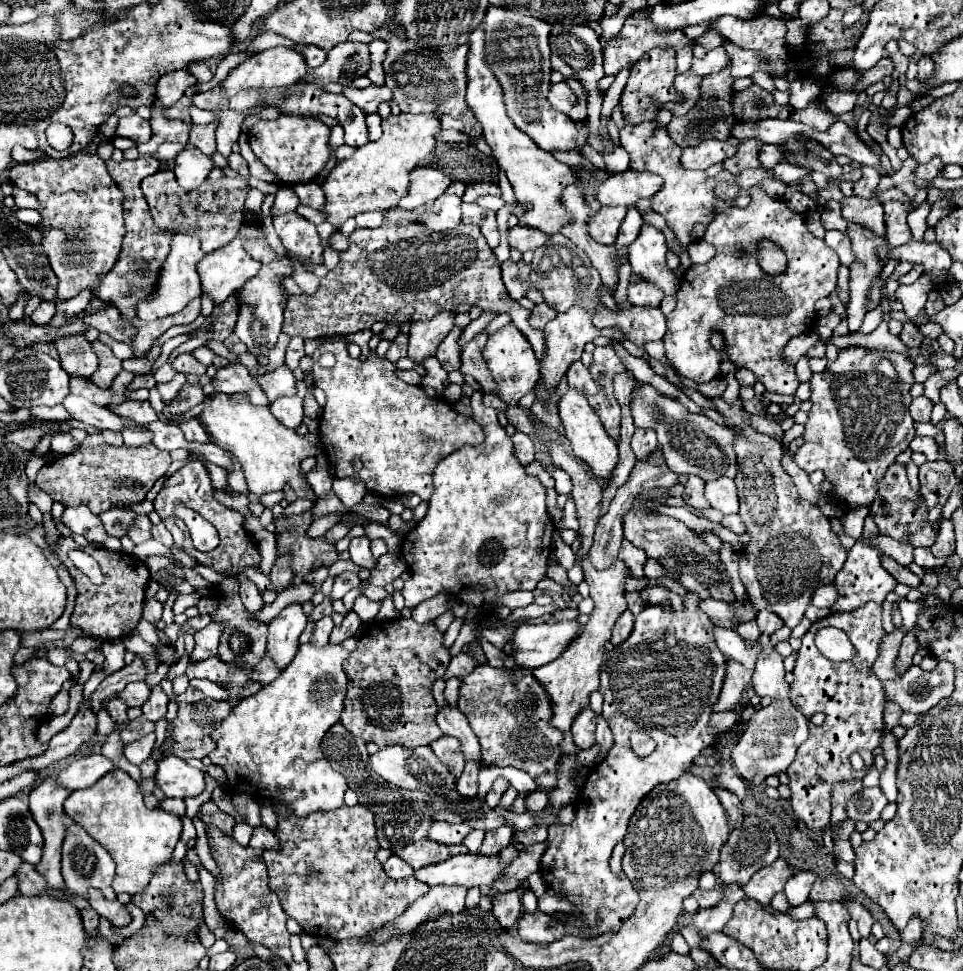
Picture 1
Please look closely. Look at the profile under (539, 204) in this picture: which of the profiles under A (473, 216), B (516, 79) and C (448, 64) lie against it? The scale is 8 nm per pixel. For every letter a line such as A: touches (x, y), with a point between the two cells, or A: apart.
A: apart
B: touches (503, 97)
C: touches (466, 90)

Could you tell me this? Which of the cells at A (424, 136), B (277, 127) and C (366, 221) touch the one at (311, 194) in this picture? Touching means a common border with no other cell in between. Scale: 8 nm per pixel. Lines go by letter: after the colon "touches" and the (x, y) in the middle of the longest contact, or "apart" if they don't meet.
A: touches (323, 196)
B: touches (302, 182)
C: apart

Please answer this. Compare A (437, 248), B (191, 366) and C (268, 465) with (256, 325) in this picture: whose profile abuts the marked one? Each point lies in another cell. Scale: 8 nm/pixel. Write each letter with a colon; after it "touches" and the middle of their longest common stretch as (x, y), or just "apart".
A: touches (283, 312)
B: apart
C: apart

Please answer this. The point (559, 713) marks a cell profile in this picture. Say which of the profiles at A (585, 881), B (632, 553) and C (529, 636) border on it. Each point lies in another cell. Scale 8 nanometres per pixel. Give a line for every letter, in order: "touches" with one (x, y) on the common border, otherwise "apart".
A: touches (600, 670)
B: touches (624, 563)
C: touches (562, 652)

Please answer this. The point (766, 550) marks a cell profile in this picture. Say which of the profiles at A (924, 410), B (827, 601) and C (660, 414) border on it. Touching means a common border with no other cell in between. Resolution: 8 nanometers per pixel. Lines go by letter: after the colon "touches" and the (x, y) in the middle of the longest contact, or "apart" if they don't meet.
A: apart
B: touches (817, 587)
C: touches (734, 451)

